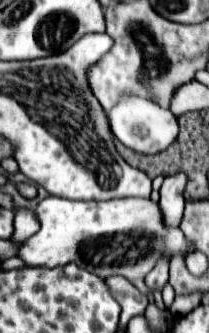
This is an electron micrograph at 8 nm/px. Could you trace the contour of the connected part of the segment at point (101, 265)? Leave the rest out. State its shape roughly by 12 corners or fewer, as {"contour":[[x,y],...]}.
{"contour":[[47,196],[27,266],[75,262],[143,290],[163,248],[189,254],[151,198]]}

